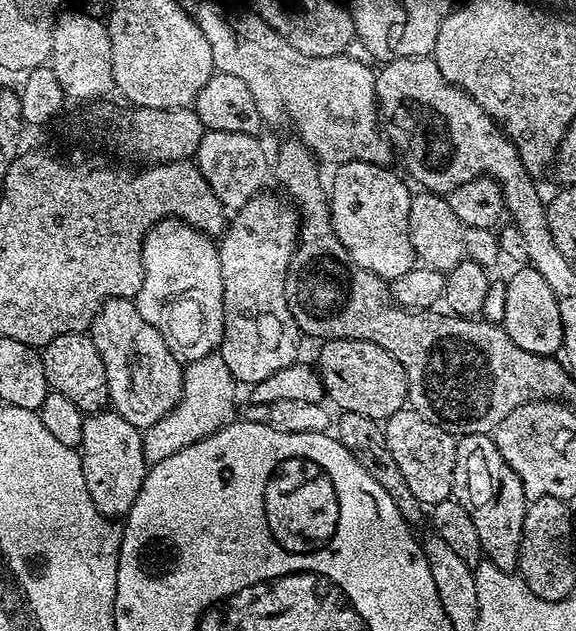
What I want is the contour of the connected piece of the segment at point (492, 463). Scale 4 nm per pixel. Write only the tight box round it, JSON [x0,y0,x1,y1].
[456,433,526,571]

